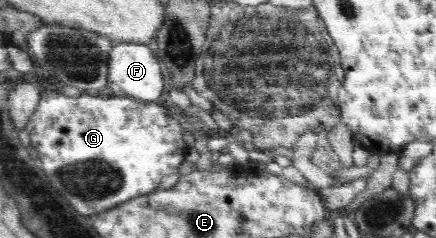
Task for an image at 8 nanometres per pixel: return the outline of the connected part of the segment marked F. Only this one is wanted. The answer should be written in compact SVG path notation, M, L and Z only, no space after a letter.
M113 42L108 59L109 81L116 84L118 93L144 100L144 102L156 102L162 96L164 80L162 70L160 70L160 61L148 45Z

